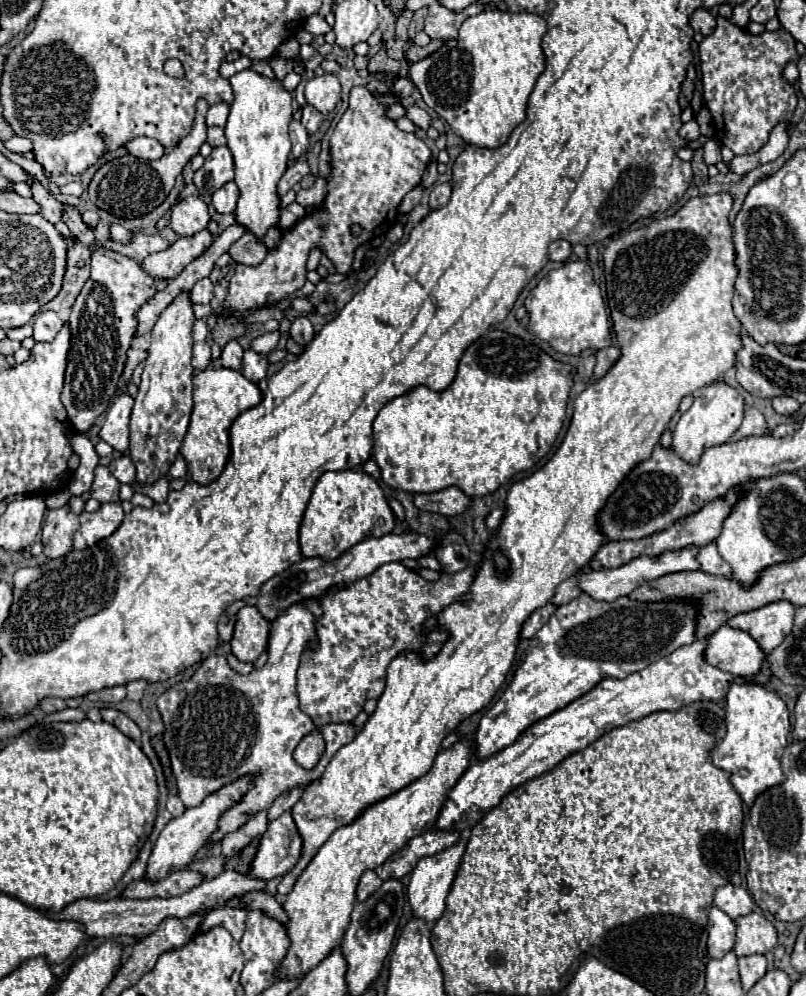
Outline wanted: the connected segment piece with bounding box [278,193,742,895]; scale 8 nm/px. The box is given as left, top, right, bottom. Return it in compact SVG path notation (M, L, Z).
M728 193L692 197L672 217L654 219L644 227L614 237L606 245L602 257L606 267L608 307L622 357L602 379L578 395L572 423L554 457L526 481L512 485L502 527L484 555L488 559L496 549L502 549L510 559L510 577L498 579L494 563L484 561L468 597L460 603L452 603L436 619L428 621L432 627L438 625L450 631L450 639L444 643L442 651L430 661L424 661L416 653L404 653L388 665L386 689L378 699L376 711L356 739L332 757L322 777L306 787L302 801L292 807L294 823L302 835L302 855L278 883L280 895L292 891L300 873L338 827L354 823L368 807L426 775L442 749L444 737L454 731L460 721L490 703L512 667L522 623L532 611L552 599L558 583L588 565L602 545L604 537L598 531L596 513L602 509L604 501L632 467L650 457L668 421L678 411L682 397L714 383L736 363L736 353L742 349L742 323L738 323L732 309L738 265L734 263L734 229L728 221L730 209L732 197Z

